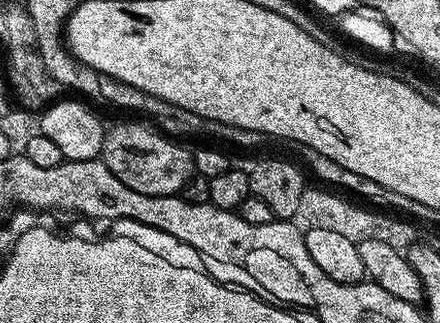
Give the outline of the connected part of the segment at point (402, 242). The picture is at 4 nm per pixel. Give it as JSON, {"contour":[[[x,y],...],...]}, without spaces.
{"contour":[[[318,187],[320,189],[305,188],[300,201],[298,201],[297,212],[290,220],[301,234],[310,232],[313,229],[334,230],[342,237],[349,238],[350,241],[360,243],[362,240],[376,239],[391,245],[400,250],[407,250],[419,238],[417,229],[410,223],[406,223],[405,218],[392,219],[385,212],[377,211],[367,206],[358,207],[334,194],[331,190]]]}

